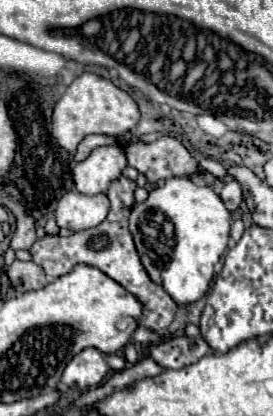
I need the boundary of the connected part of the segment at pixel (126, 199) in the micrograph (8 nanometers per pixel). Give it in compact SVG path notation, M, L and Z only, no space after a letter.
M120 176L108 190L108 200L110 200L110 212L106 220L94 228L76 232L72 236L44 236L42 240L36 240L34 246L30 248L30 254L38 266L44 268L48 278L60 278L68 274L76 264L88 264L98 270L102 270L106 276L116 280L122 288L126 288L136 300L142 304L142 314L140 314L140 326L152 330L158 338L166 340L170 338L170 324L174 320L174 314L178 306L174 300L164 292L162 286L154 284L148 276L146 270L142 268L142 262L138 258L138 252L134 248L132 236L128 232L128 216L134 206L134 190L136 182Z

